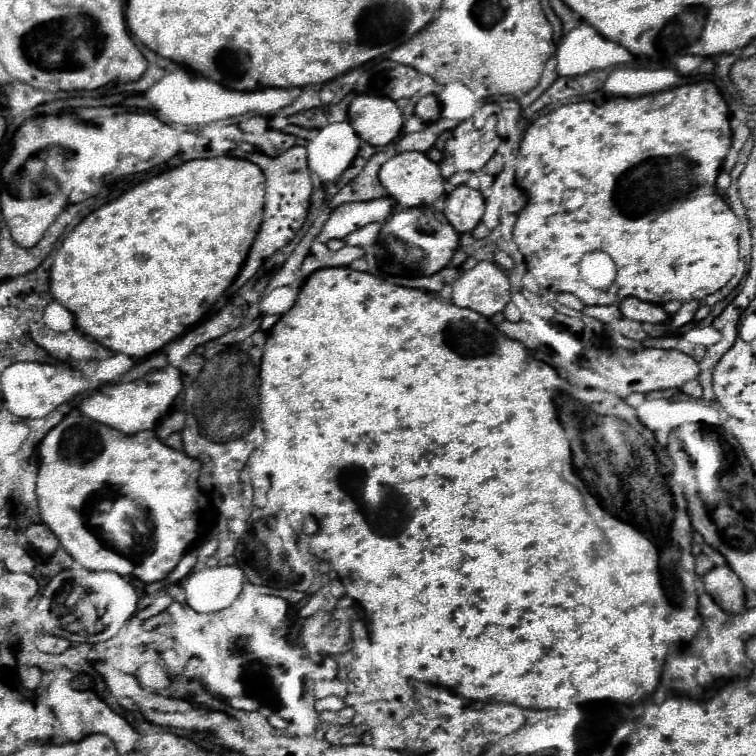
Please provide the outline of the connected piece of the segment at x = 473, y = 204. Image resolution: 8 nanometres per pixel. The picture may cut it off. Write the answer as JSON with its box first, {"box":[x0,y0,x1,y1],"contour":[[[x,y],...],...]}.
{"box":[444,184,484,232],"contour":[[[464,184],[456,186],[446,196],[444,216],[456,232],[470,232],[484,214],[484,200],[480,190],[472,190]]]}

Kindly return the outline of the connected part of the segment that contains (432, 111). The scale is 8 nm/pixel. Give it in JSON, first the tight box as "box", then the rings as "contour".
{"box":[416,94,440,122],"contour":[[[426,94],[416,104],[416,114],[424,122],[436,122],[440,118],[440,100],[436,94]]]}

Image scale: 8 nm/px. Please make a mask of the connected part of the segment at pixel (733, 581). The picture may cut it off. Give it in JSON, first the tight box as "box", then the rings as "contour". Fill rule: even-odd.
{"box":[704,566,744,612],"contour":[[[714,566],[704,576],[706,594],[726,612],[740,612],[744,604],[744,588],[730,566]]]}

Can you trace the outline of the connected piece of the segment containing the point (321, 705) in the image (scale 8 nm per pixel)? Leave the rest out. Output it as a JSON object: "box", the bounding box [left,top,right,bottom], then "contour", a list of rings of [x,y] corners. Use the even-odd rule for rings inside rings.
{"box":[316,696,344,712],"contour":[[[326,696],[326,698],[316,700],[316,710],[318,712],[322,712],[322,710],[340,710],[340,708],[344,708],[344,702],[338,696]]]}

